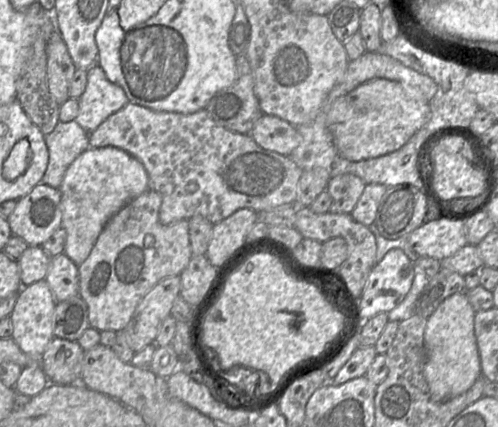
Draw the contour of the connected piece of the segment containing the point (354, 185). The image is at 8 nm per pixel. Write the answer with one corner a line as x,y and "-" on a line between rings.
353,174
332,177
327,186
332,199
329,211
335,214
351,214
366,185
361,178

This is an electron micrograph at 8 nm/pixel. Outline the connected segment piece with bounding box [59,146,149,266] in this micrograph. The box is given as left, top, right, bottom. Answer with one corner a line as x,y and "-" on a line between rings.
89,147
68,167
61,192
62,227
67,232
64,253
77,265
90,255
108,221
131,200
149,189
144,165
126,151
113,147

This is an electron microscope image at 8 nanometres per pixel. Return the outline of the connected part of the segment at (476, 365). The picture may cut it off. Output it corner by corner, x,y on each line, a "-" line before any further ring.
459,292
447,297
426,321
424,377
436,402
445,402
465,393
482,376
474,334
475,313
467,293

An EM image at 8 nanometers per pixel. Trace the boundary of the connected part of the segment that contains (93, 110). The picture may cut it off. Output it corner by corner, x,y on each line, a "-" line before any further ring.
95,64
87,70
87,85
78,98
78,114
74,119
86,132
93,132
110,115
123,108
129,99
124,90
106,77

